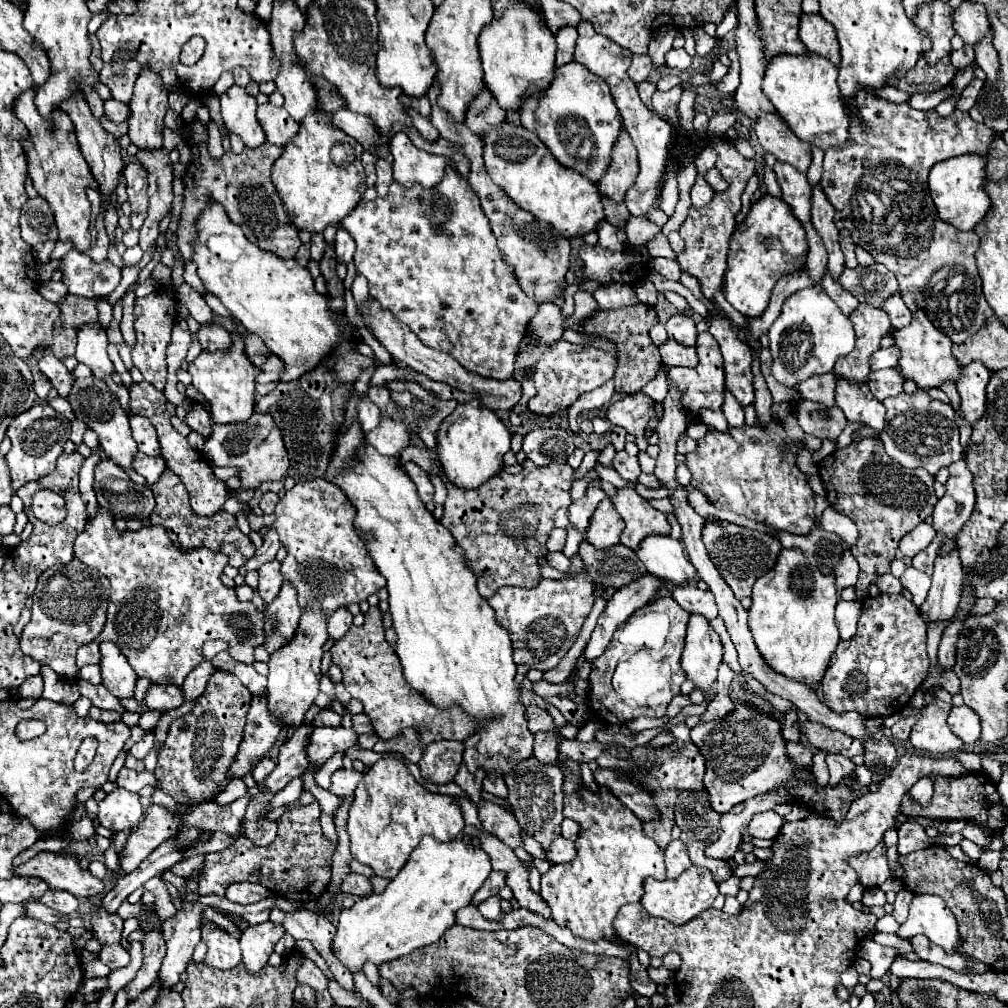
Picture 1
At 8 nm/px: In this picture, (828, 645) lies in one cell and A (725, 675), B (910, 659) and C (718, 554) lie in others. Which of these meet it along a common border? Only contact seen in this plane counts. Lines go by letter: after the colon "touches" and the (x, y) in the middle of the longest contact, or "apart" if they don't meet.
A: apart
B: touches (828, 662)
C: touches (765, 573)

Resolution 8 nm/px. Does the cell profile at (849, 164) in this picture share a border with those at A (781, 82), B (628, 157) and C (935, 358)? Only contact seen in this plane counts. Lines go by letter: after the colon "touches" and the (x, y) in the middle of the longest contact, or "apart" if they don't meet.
A: touches (847, 134)
B: apart
C: touches (934, 325)

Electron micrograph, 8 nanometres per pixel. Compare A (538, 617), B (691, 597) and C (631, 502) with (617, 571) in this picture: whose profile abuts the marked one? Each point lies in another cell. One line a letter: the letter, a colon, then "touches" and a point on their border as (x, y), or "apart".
A: touches (586, 569)
B: apart
C: touches (627, 546)

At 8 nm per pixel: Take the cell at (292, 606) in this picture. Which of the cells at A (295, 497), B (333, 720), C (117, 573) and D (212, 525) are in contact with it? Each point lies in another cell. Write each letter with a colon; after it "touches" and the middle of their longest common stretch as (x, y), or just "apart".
A: touches (296, 592)
B: apart
C: touches (263, 627)
D: apart

